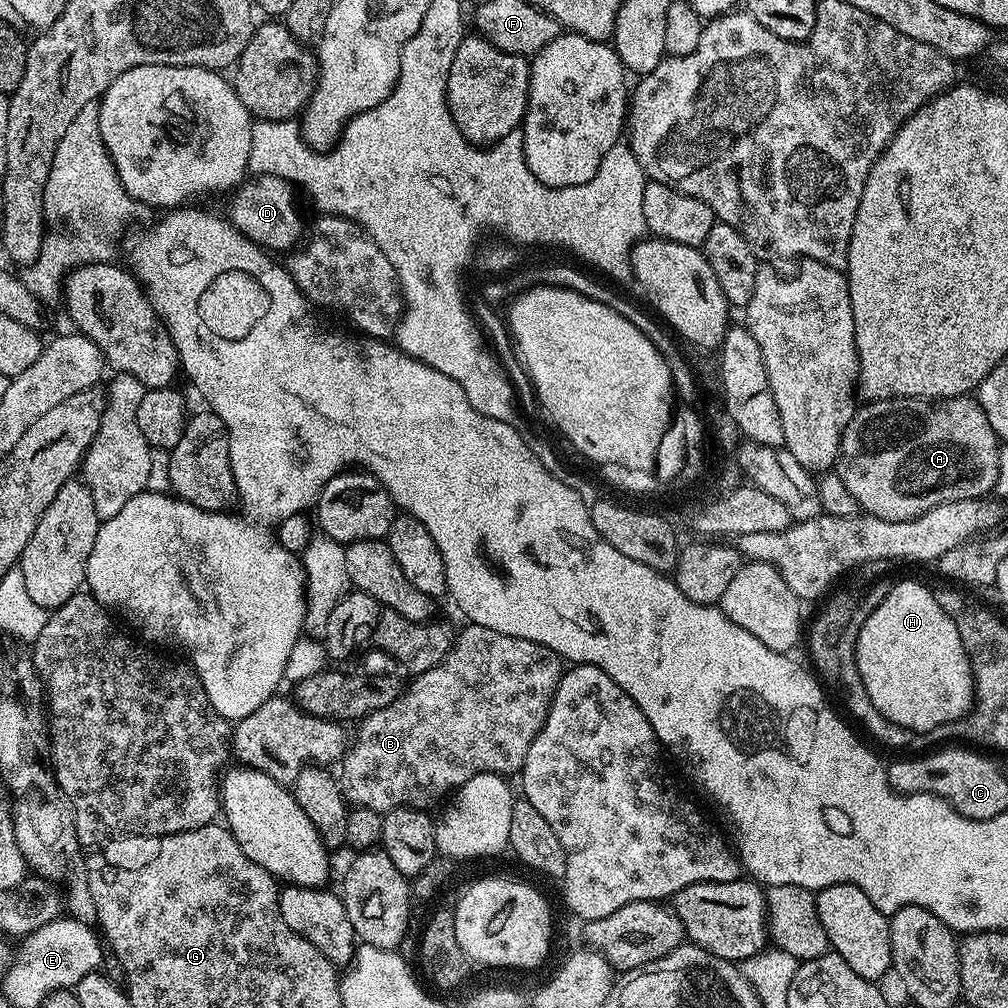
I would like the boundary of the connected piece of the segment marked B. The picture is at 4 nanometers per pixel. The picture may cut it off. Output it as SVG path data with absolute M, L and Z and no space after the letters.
M471 622L463 625L465 628L455 633L452 641L452 648L449 652L443 653L440 657L440 663L432 668L424 668L421 676L413 682L412 685L405 687L399 698L390 702L382 710L372 712L359 721L356 736L351 741L350 747L342 757L342 763L339 765L338 783L343 797L349 805L357 804L360 808L369 808L367 811L372 814L385 814L394 811L395 808L403 808L413 803L412 796L420 792L432 792L437 788L444 792L447 788L455 789L464 784L474 775L480 775L483 772L492 772L499 774L508 774L508 771L519 769L524 762L524 756L528 753L528 747L532 745L532 740L537 732L540 731L540 725L544 722L544 717L548 711L548 706L552 698L552 693L556 691L556 682L562 675L562 661L555 652L544 648L541 644L535 644L529 640L516 638L500 634L498 630L486 630L486 626L478 626Z

